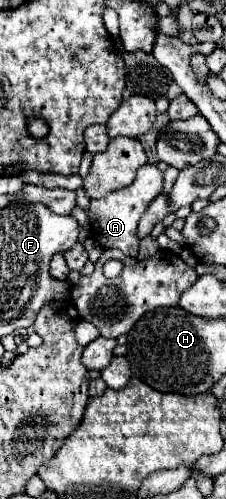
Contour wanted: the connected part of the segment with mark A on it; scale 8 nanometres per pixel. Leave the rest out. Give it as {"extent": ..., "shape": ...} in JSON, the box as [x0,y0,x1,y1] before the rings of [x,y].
{"extent":[88,164,162,256],"shape":[[[144,164],[138,170],[136,180],[120,190],[114,190],[106,194],[104,198],[90,200],[88,206],[88,218],[92,224],[92,238],[102,246],[102,248],[118,248],[126,256],[136,256],[138,254],[138,222],[144,216],[148,204],[162,192],[162,172],[154,164]]]}

